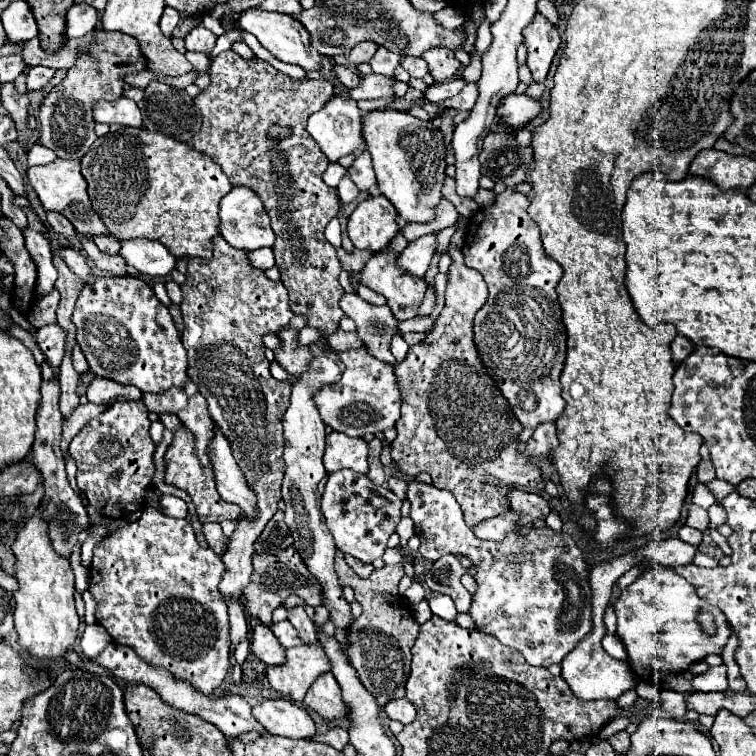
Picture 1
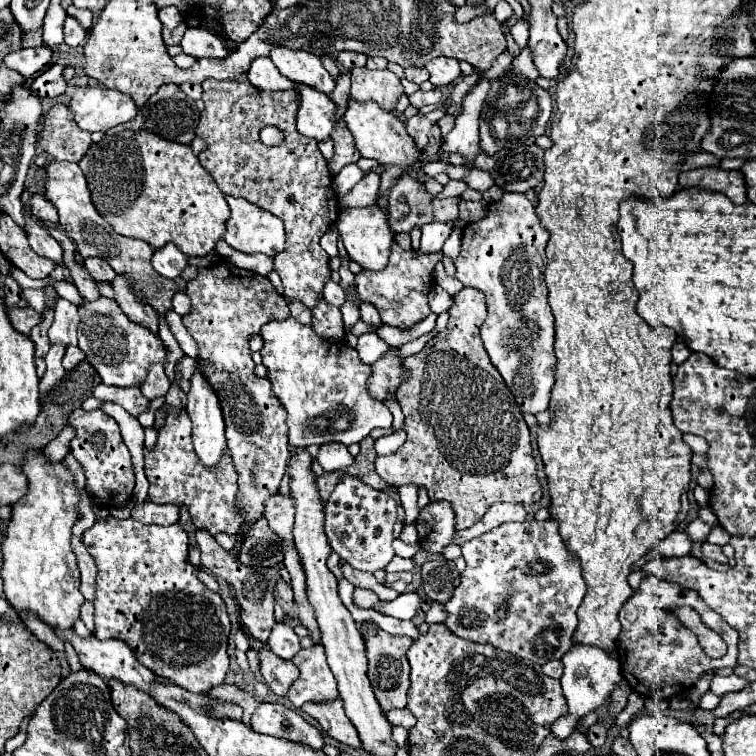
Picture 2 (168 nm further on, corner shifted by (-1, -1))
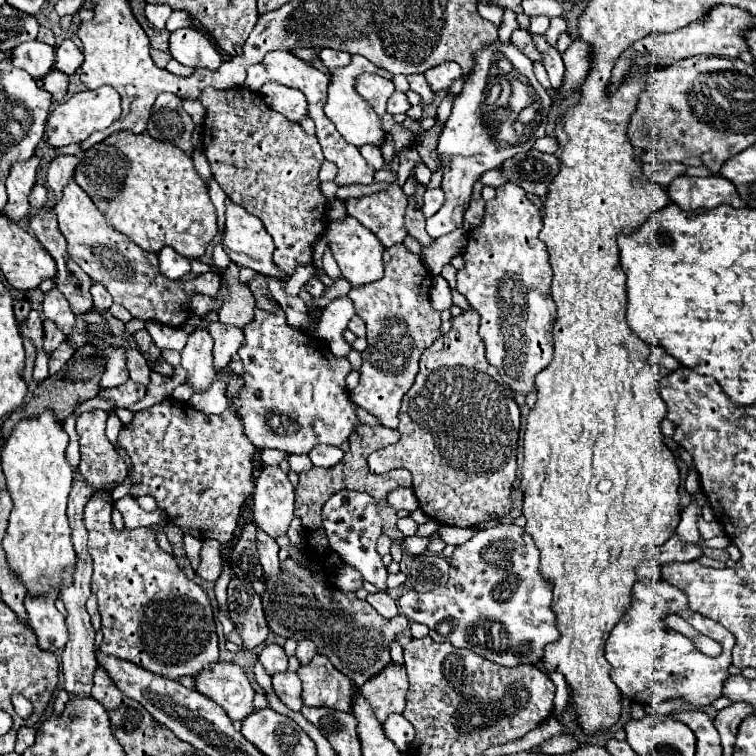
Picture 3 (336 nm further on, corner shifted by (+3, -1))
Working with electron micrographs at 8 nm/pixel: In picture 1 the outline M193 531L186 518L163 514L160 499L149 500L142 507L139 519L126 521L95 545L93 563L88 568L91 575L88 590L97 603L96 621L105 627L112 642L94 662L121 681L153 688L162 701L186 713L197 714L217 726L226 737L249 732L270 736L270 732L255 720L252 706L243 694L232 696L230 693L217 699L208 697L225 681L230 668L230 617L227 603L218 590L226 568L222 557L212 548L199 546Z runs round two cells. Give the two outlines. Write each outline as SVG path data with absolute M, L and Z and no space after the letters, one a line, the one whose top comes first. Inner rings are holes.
M159 500L146 501L140 518L126 521L95 545L88 590L96 600L96 621L105 627L112 642L128 646L150 666L162 668L178 681L190 682L195 690L210 695L225 681L230 664L230 617L219 593L225 563L212 548L199 546L186 518L163 514Z
M116 642L108 644L105 650L102 650L101 654L94 658L94 662L106 668L112 676L121 679L121 681L140 683L153 688L161 696L162 701L168 702L171 706L175 706L178 710L183 710L186 713L197 714L206 722L211 722L211 724L217 726L217 729L221 730L221 733L225 734L226 737L238 737L249 732L258 733L260 736L270 736L270 732L260 723L257 723L252 714L252 706L248 704L241 693L240 696L232 696L233 693L230 693L221 698L210 699L208 695L195 690L190 682L178 681L162 668L150 666L148 662L141 660L133 649Z

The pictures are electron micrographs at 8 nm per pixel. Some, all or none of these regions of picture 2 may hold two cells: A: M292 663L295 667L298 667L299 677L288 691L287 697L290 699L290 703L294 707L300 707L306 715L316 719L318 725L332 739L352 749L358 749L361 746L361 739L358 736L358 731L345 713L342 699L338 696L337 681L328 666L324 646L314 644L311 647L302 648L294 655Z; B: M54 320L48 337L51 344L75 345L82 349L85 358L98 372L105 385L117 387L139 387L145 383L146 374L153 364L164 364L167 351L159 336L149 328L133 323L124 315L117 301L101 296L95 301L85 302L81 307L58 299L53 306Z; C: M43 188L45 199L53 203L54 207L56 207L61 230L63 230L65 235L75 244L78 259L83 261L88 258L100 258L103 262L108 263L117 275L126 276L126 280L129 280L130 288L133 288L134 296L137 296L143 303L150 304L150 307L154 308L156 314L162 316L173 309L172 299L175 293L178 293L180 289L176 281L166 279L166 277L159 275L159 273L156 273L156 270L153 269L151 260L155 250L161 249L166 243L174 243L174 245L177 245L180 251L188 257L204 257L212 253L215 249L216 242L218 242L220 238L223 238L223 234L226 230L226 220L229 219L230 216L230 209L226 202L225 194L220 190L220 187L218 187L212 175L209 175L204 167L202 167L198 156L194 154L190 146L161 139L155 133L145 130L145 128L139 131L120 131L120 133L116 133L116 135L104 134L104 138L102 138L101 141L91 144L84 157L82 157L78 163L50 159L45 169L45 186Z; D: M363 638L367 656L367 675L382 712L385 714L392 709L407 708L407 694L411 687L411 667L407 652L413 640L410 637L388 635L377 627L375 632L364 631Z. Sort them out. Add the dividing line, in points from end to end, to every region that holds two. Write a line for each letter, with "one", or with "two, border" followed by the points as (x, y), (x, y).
A: two, border (338, 698), (330, 702), (308, 701), (300, 707)
B: two, border (79, 307), (76, 330), (77, 345)
C: two, border (78, 163), (97, 212), (116, 232), (144, 240), (154, 250)
D: one

